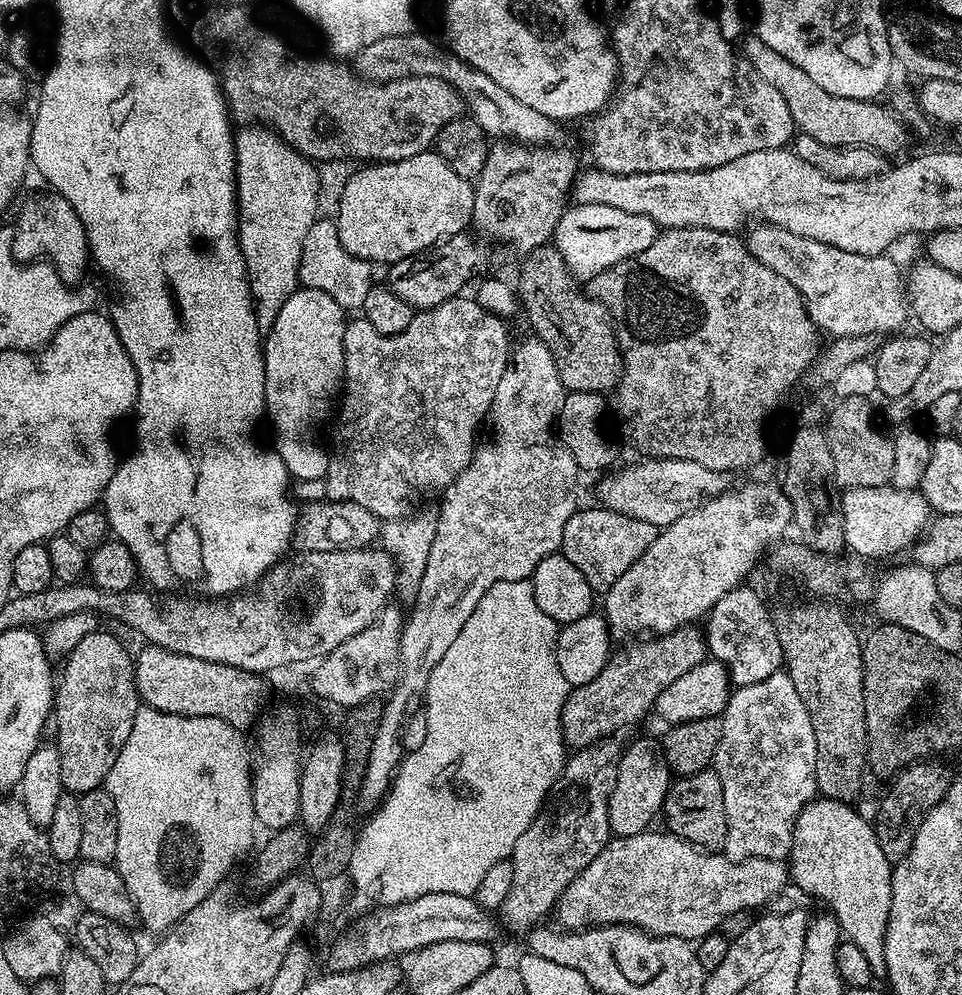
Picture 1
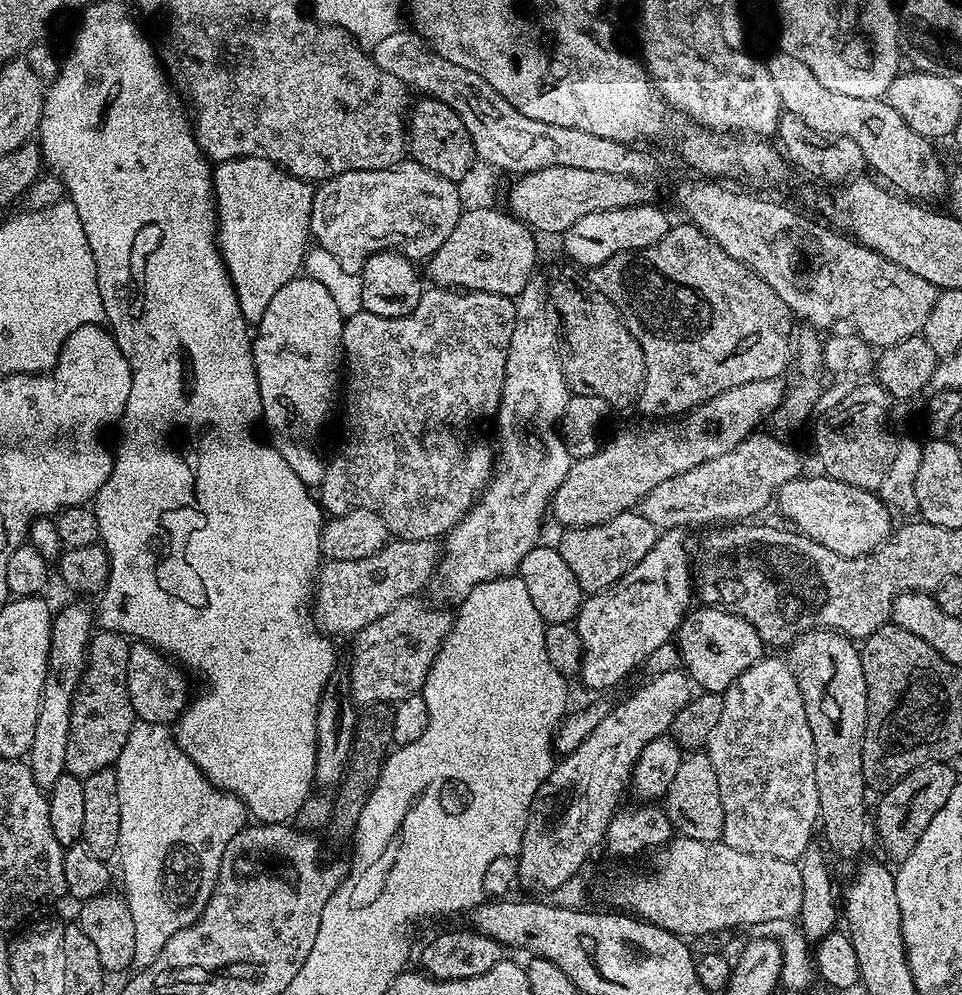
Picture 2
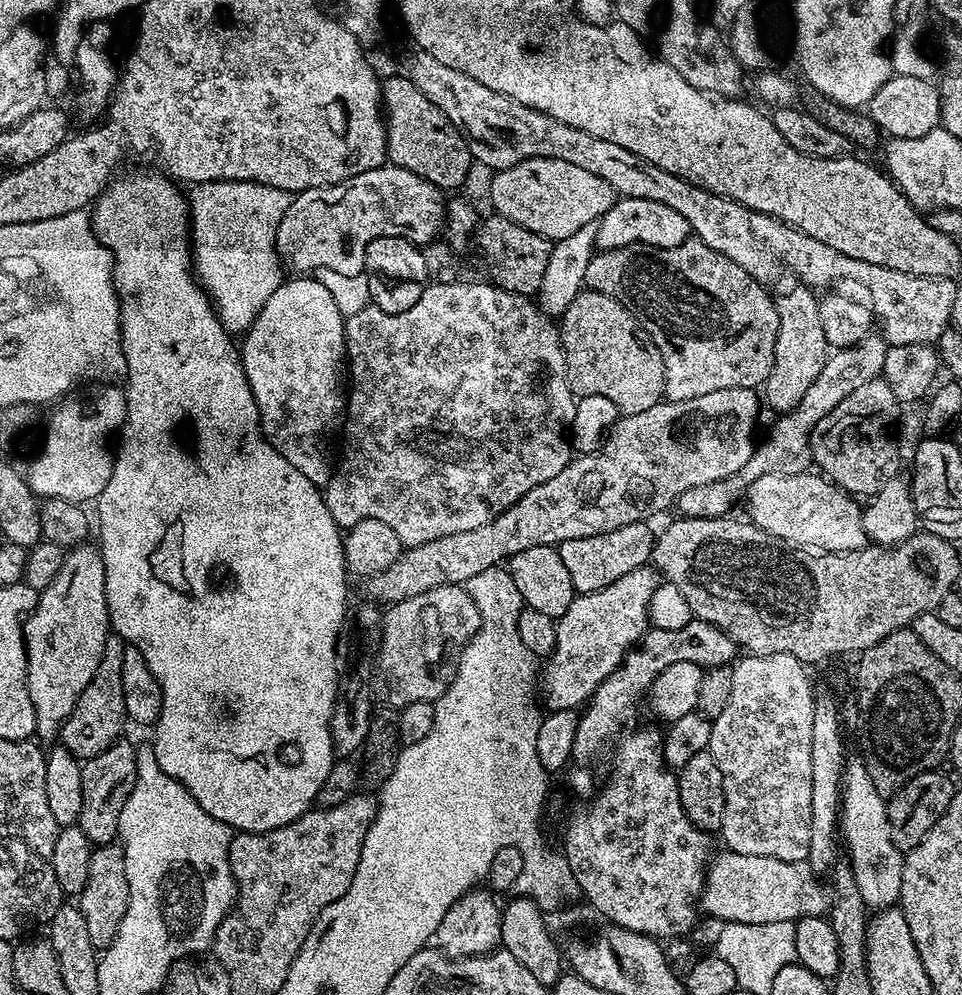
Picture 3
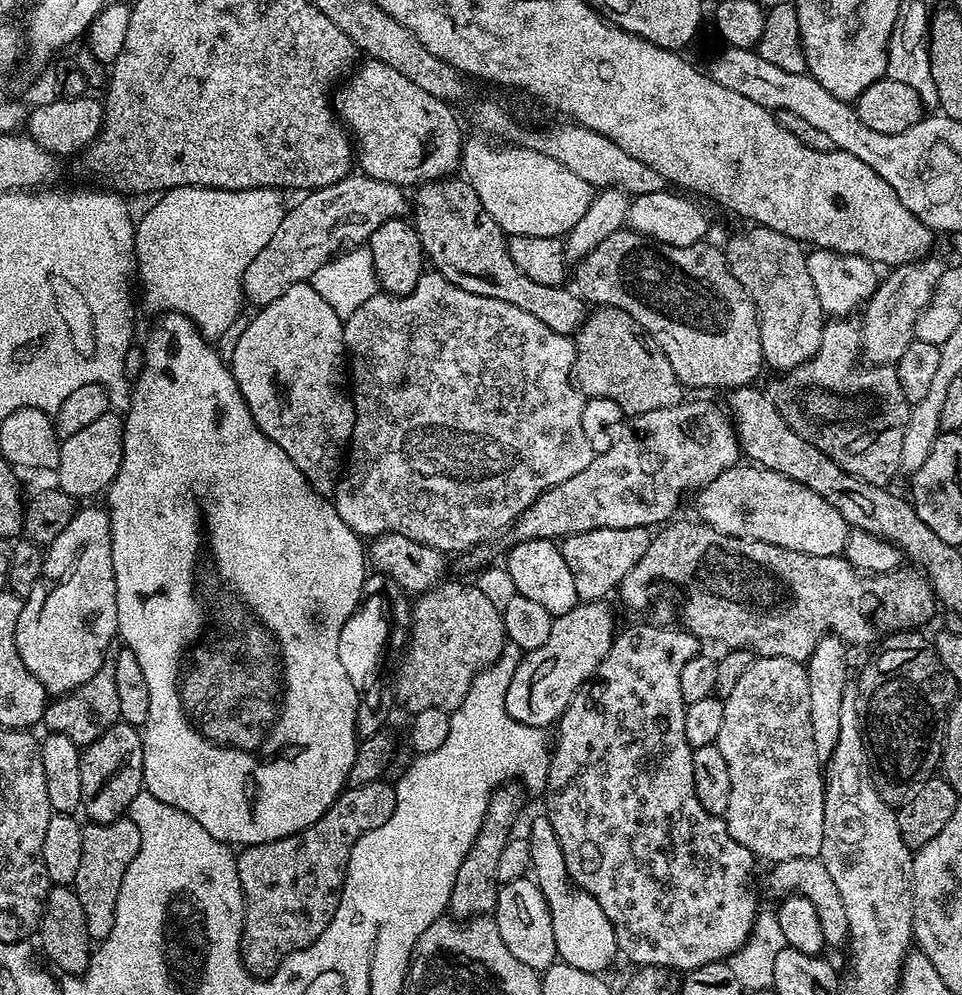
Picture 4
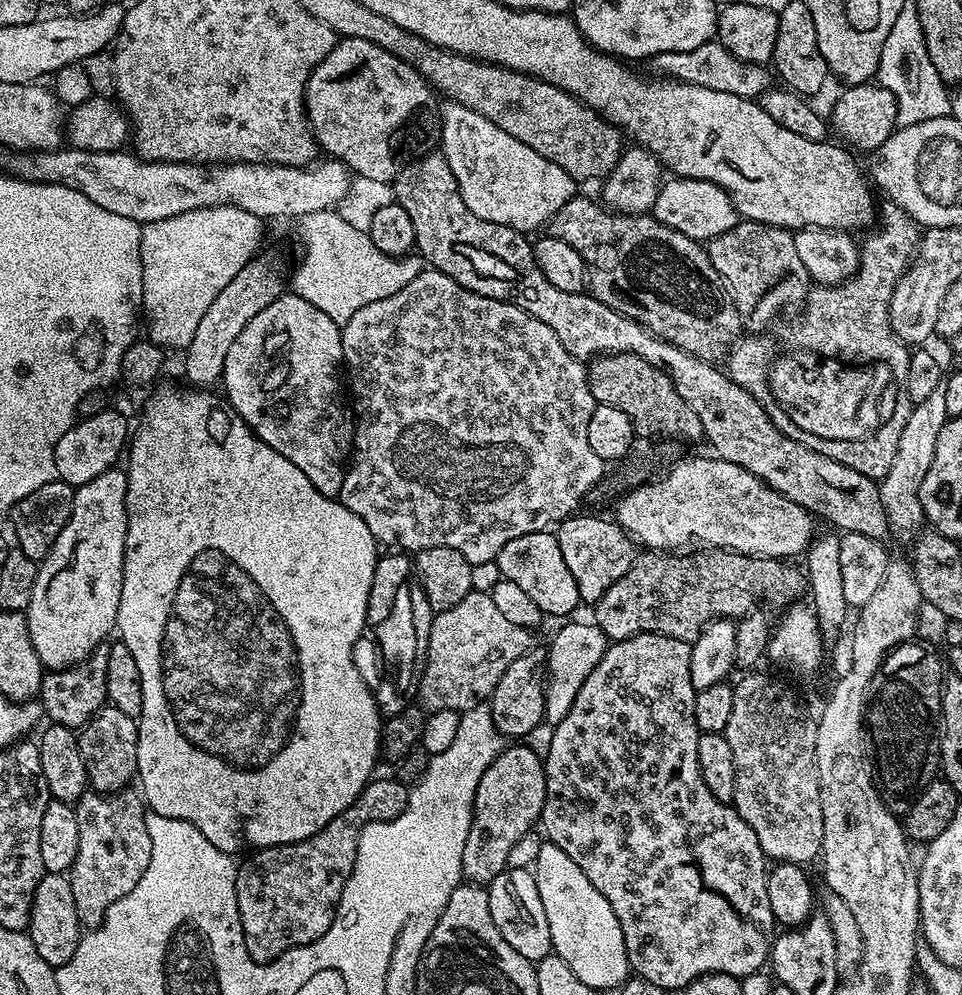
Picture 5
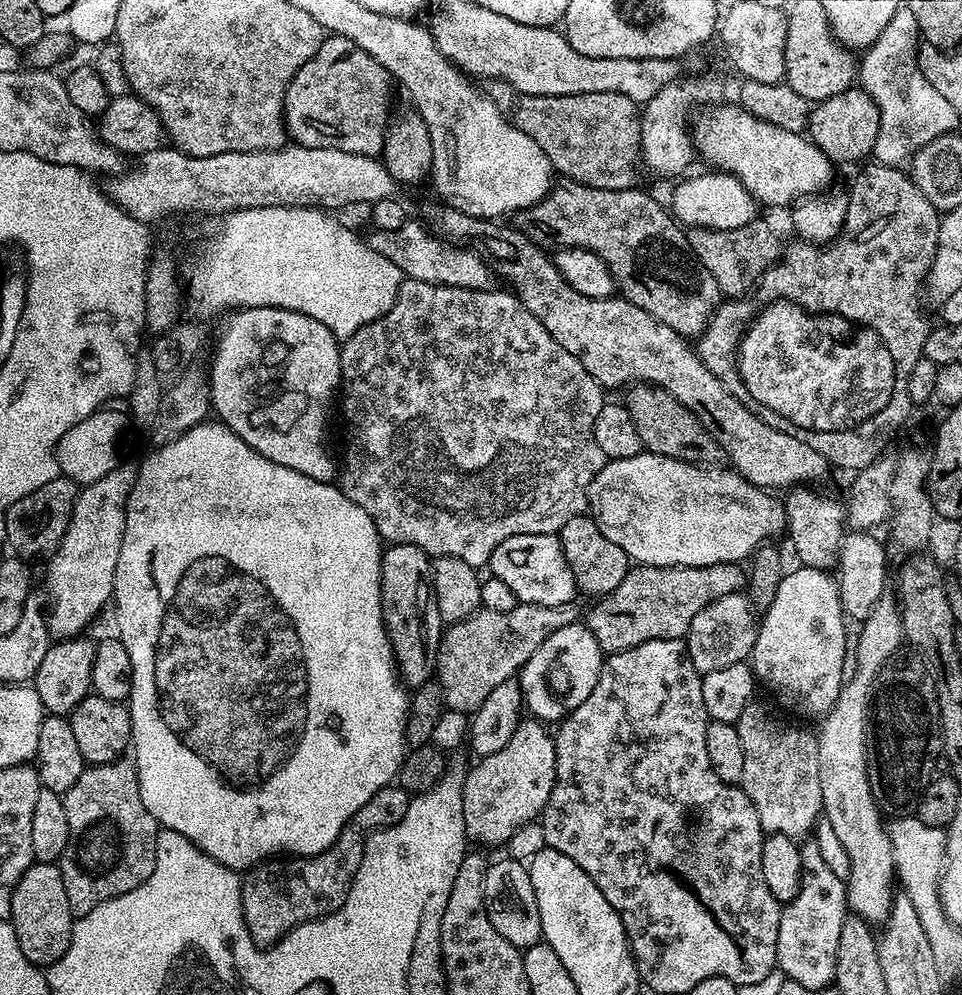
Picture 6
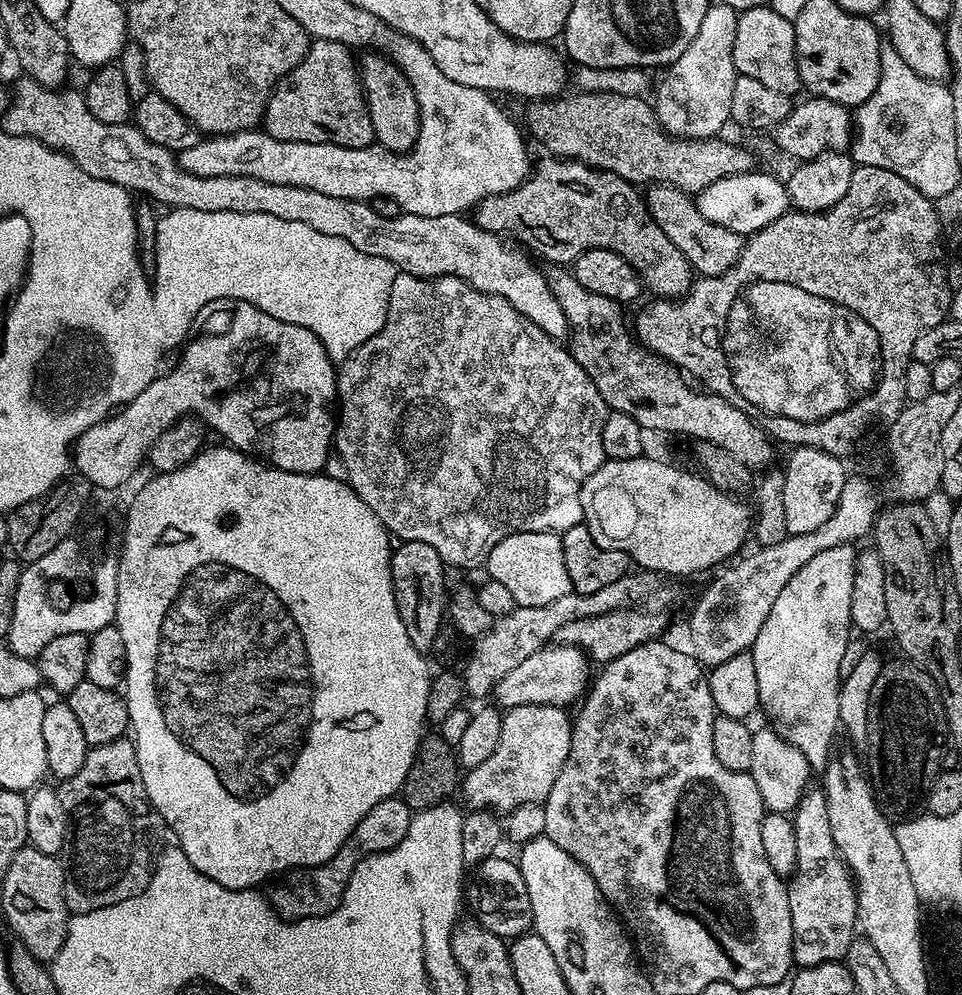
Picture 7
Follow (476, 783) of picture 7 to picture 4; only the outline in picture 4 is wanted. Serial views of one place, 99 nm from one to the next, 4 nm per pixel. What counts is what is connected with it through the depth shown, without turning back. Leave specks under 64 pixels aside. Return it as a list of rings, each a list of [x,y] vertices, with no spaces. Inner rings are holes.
[[[505,782],[492,793],[488,803],[488,813],[484,816],[482,826],[466,854],[466,858],[460,860],[458,866],[458,878],[454,878],[454,890],[450,890],[450,902],[448,912],[456,918],[471,918],[481,914],[492,914],[496,910],[501,885],[497,881],[498,857],[502,854],[502,846],[510,839],[508,832],[520,807],[524,804],[525,793],[521,785],[516,782]]]

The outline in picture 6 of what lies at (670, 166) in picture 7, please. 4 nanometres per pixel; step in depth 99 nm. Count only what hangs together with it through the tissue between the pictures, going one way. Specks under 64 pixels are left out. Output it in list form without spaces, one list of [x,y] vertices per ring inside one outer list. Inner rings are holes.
[[[501,80],[487,81],[486,94],[506,122],[538,142],[542,154],[550,158],[563,179],[602,190],[637,187],[636,167],[642,164],[641,109],[626,94],[522,94],[522,90],[514,90],[510,82]]]

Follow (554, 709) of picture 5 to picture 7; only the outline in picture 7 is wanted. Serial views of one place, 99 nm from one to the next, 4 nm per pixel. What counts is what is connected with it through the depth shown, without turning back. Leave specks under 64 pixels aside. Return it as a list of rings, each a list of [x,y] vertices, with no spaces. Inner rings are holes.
[[[549,643],[538,649],[526,662],[520,663],[515,670],[510,670],[502,682],[494,690],[495,703],[507,710],[514,706],[561,706],[575,705],[585,695],[590,684],[590,661],[579,648],[571,648],[565,644]]]

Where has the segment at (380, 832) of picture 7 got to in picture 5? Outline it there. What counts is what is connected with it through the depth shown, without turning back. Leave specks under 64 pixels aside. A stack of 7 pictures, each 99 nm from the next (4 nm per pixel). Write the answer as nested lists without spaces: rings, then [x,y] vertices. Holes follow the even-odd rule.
[[[373,778],[358,798],[318,834],[293,844],[258,848],[236,869],[238,914],[246,950],[259,964],[270,963],[291,948],[313,944],[334,922],[346,886],[354,870],[360,832],[371,825],[398,818],[408,805],[409,785],[401,780]]]

